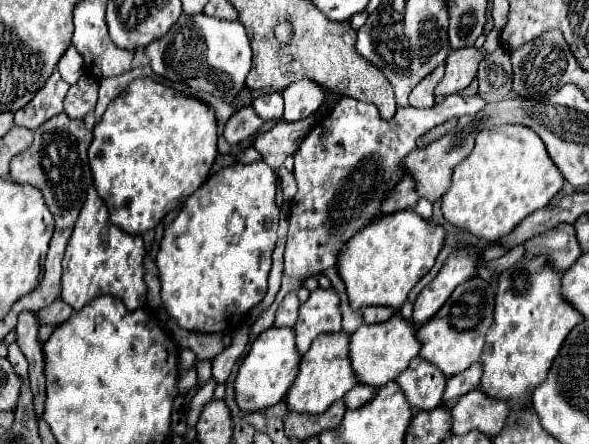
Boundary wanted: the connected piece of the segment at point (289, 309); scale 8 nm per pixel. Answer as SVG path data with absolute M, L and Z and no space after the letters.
M289 292L281 306L277 308L277 316L275 316L275 326L295 326L297 322L297 312L299 312L299 298L295 292Z

